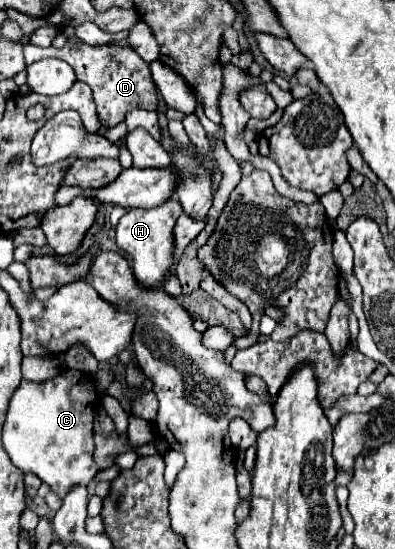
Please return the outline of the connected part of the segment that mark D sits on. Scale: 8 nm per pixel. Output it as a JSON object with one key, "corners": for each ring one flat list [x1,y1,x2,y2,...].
{"corners":[[76,36,68,38,64,48,40,48,34,44,24,44,24,58,26,65,34,64,42,58,60,58,66,60,80,82,86,82,94,92,94,102,98,106,98,116,102,120,102,126,116,126,118,122,124,122,126,112,134,108,156,108,156,90,150,76,148,64,132,50,122,48,118,44,106,44,106,46,88,46,80,42]]}

